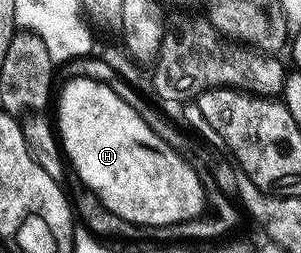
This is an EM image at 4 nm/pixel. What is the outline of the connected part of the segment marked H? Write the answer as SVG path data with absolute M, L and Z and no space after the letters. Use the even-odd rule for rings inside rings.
M72 77L67 81L69 83L60 91L54 114L58 142L67 166L71 170L73 167L74 175L96 195L98 201L111 213L138 225L173 225L174 222L199 217L205 206L203 187L189 160L154 133L142 117L101 80Z

